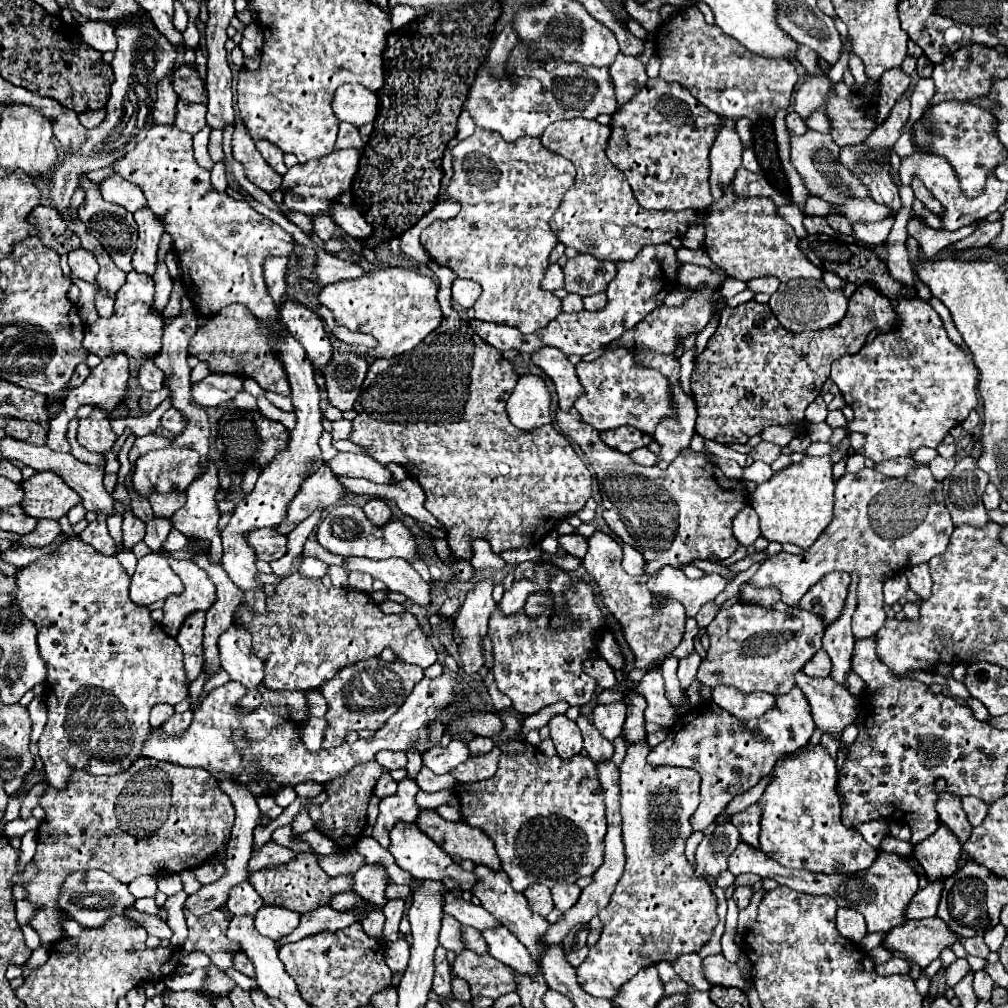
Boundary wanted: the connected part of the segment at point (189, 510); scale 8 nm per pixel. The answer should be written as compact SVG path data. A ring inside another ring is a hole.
M207 455L208 471L196 479L186 491L186 505L172 515L173 527L188 527L188 537L210 540L210 559L220 564L222 541L218 531L220 509L216 501L218 471L214 459Z

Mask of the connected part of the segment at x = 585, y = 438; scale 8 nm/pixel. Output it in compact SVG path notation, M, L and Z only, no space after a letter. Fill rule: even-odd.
M576 409L558 411L556 419L560 429L580 445L580 449L584 451L584 455L588 457L588 463L592 465L596 473L600 495L602 495L604 521L624 543L636 547L644 555L644 559L648 561L646 565L648 575L656 573L664 565L680 567L682 563L692 563L694 559L716 557L724 561L736 551L738 541L732 535L732 519L742 509L742 505L750 501L750 495L742 481L728 479L718 469L718 465L702 457L676 457L666 471L658 469L656 465L642 467L642 465L636 465L626 453L612 451L612 447L608 447L600 439L600 433L594 427L590 427L590 423L584 423L580 419L580 413Z

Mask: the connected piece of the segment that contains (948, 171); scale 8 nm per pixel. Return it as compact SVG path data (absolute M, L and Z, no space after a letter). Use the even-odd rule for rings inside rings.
M916 151L914 155L902 159L902 165L900 165L898 173L900 173L900 179L902 179L904 185L912 185L914 179L920 179L926 185L926 189L942 203L944 213L940 215L940 221L942 221L942 229L944 231L956 231L956 229L960 229L964 225L970 225L970 223L980 221L980 219L986 219L986 215L998 211L998 207L1006 201L1006 187L994 175L988 177L988 183L984 187L984 195L974 197L974 199L968 199L966 195L962 195L956 173L952 171L950 163L944 157L938 157L938 155Z

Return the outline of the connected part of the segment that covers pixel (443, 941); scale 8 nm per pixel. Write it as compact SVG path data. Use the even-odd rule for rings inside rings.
M448 913L444 915L444 921L442 921L442 931L440 931L440 945L446 949L446 951L454 951L456 955L460 955L464 947L464 941L462 941L462 925L458 919L452 919Z

